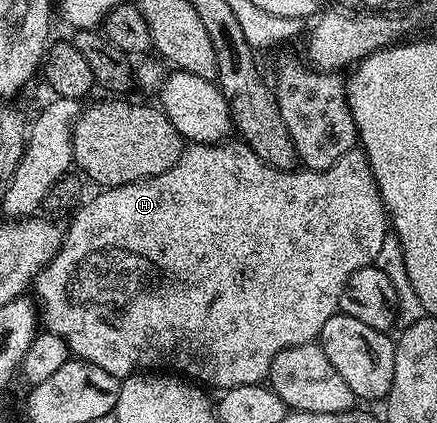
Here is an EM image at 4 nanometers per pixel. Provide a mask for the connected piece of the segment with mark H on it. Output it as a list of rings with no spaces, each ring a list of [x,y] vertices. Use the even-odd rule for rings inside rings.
[[[218,143],[215,145],[195,145],[190,144],[188,148],[181,154],[181,158],[175,163],[175,167],[171,167],[165,173],[160,173],[158,177],[146,177],[143,181],[135,183],[127,183],[126,185],[114,185],[112,187],[102,188],[97,191],[93,198],[86,200],[72,214],[71,220],[68,222],[65,230],[65,238],[59,247],[59,251],[51,259],[51,263],[42,269],[41,274],[35,279],[36,300],[39,302],[39,317],[43,322],[44,328],[50,333],[59,335],[69,345],[70,354],[74,358],[82,361],[90,361],[95,367],[103,367],[103,371],[107,371],[111,375],[115,375],[119,379],[134,376],[138,371],[172,371],[177,375],[184,375],[186,378],[192,379],[194,382],[200,383],[202,386],[218,385],[218,390],[234,389],[240,385],[256,385],[264,382],[269,376],[269,365],[275,359],[275,355],[287,347],[295,347],[296,345],[308,345],[316,342],[323,331],[323,323],[327,323],[327,319],[331,319],[331,315],[335,315],[341,308],[341,296],[348,287],[349,280],[361,268],[372,266],[377,260],[379,251],[383,247],[383,239],[387,235],[387,214],[385,204],[381,202],[381,192],[377,186],[375,175],[369,166],[369,157],[364,149],[354,147],[350,149],[347,155],[343,155],[337,162],[324,171],[290,171],[288,169],[276,169],[267,163],[263,163],[258,157],[249,150],[248,145],[238,143],[238,145],[229,145],[230,143]]]

